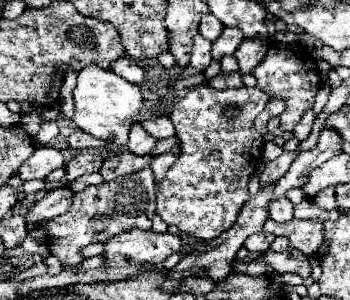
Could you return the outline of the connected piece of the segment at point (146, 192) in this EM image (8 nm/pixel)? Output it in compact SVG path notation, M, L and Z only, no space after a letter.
M147 167L139 173L119 177L111 183L101 183L97 187L87 187L81 193L75 193L71 211L41 221L39 227L47 235L47 247L63 263L63 271L77 269L85 257L81 255L83 247L93 241L93 233L113 233L115 229L151 229L151 219L155 215L155 179L153 171Z

